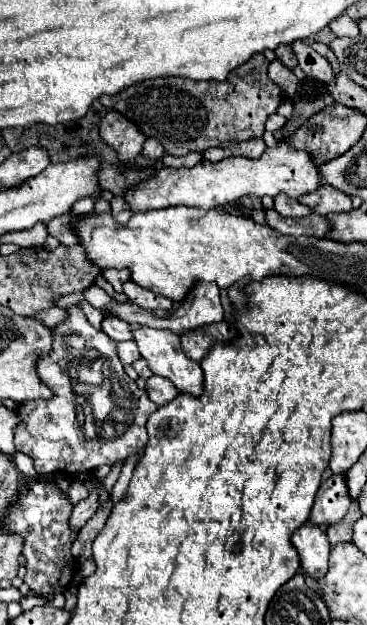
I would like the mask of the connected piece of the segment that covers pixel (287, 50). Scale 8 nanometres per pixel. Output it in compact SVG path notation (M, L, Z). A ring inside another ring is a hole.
M283 44L281 48L275 50L277 58L287 66L287 68L295 68L297 66L297 58L295 58L295 52L291 48L291 44Z

